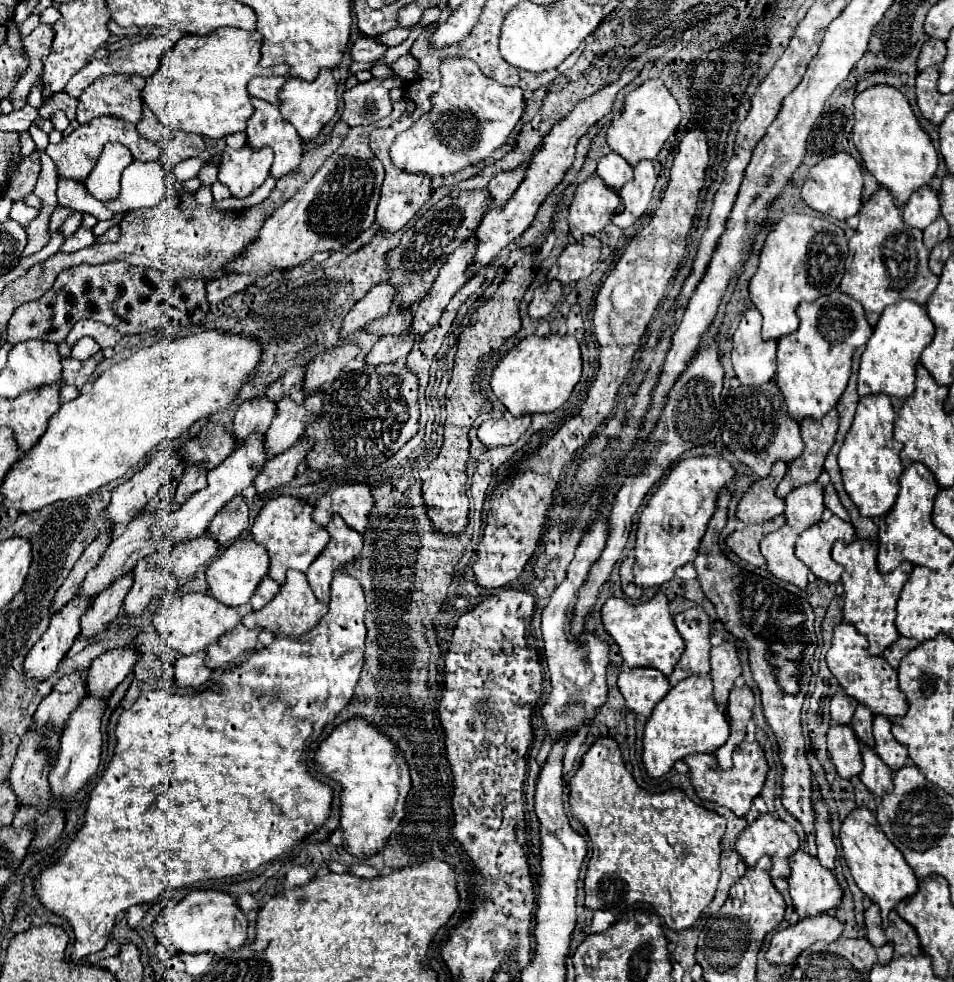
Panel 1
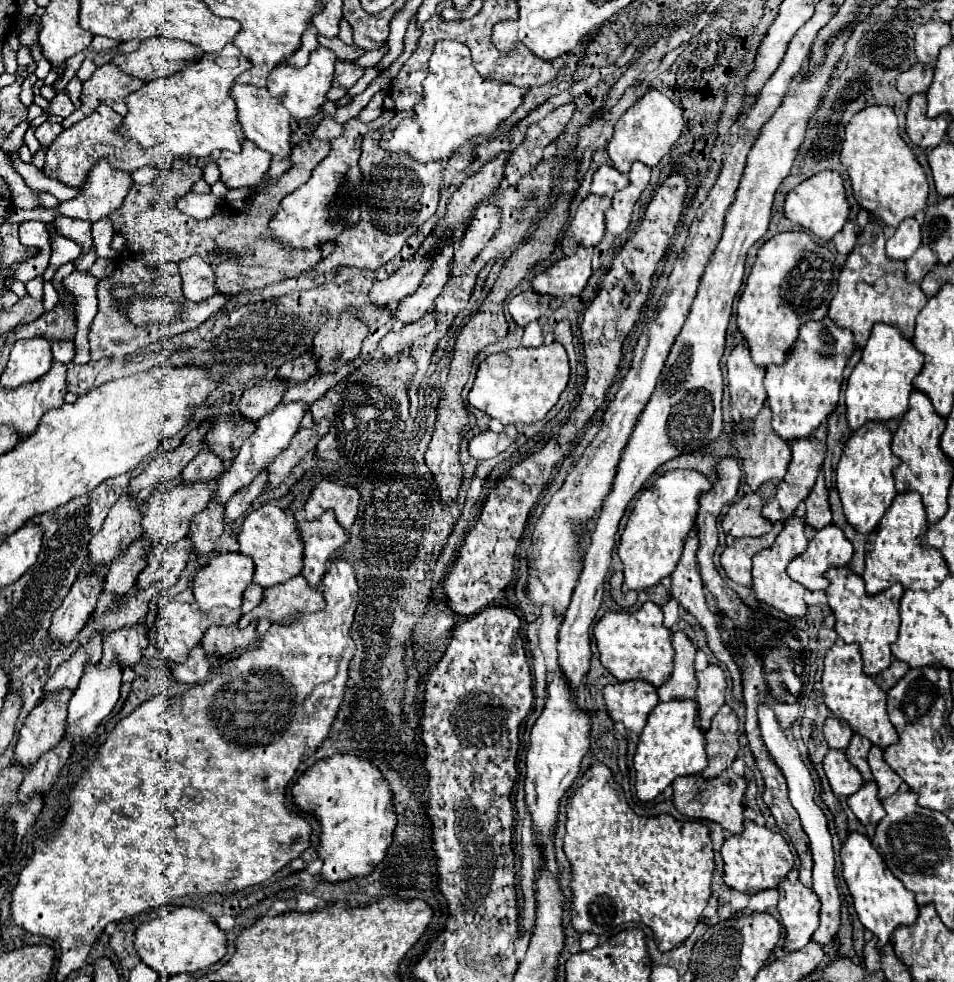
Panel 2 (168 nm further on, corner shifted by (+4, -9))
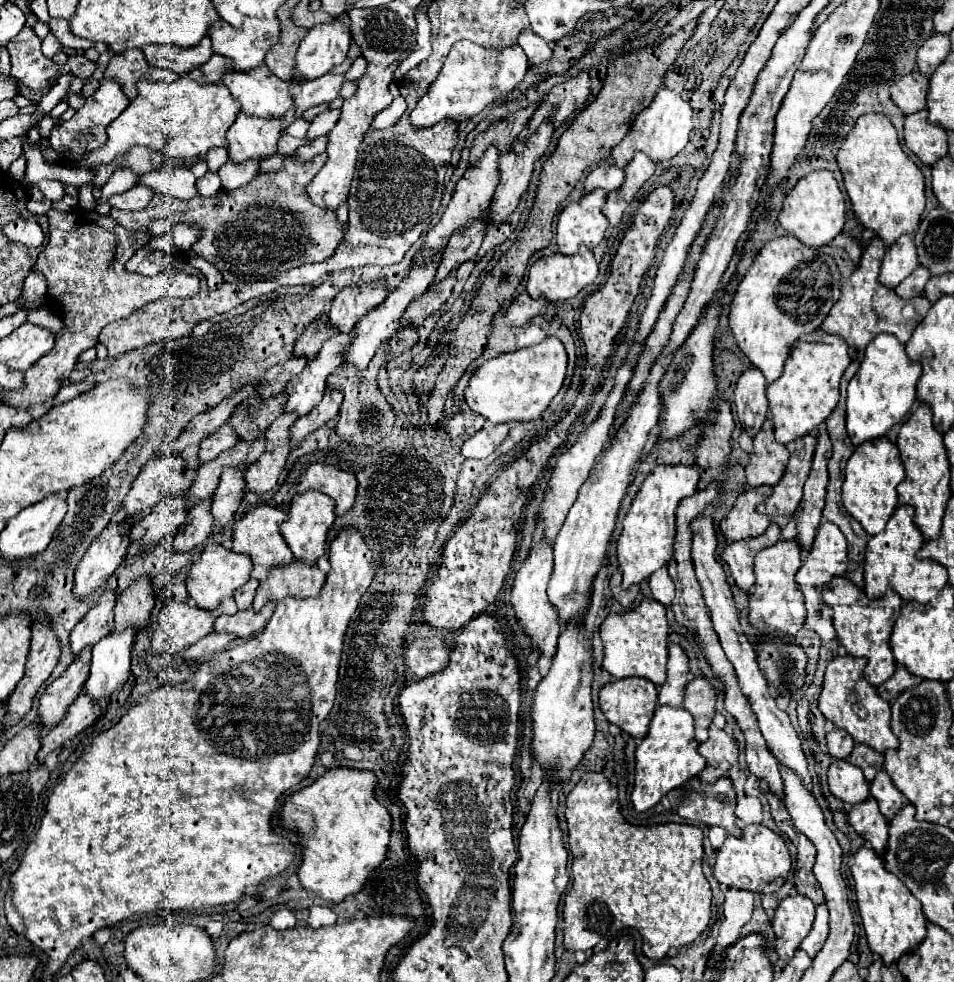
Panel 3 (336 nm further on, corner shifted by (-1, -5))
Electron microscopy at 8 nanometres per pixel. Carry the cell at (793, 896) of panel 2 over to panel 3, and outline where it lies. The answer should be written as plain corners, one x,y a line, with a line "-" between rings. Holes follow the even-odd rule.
801,894
787,896
779,902
775,916
773,916
773,928
777,934
777,952
783,962
789,962
803,942
803,938
811,932
815,920
815,904

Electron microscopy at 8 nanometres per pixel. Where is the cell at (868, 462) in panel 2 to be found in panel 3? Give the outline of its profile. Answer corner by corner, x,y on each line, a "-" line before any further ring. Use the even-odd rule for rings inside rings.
877,438
855,448
845,466
843,482
843,506
863,526
869,536
885,530
887,520
897,508
897,484
905,478
905,470
899,458
897,446
889,438

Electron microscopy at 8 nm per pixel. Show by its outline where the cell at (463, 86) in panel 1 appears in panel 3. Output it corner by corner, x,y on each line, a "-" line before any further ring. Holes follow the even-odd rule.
459,40
451,46
451,52
437,80
429,86
427,94
419,98
415,110
409,114
411,126
421,130
431,128
439,122
463,124
485,108
507,100
513,88
523,82
527,70
529,62
519,46
511,46
505,50
489,50
483,46
465,46
465,40

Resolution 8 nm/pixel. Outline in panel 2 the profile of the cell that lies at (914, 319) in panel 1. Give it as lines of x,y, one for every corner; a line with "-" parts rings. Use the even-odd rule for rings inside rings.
876,324
870,340
864,346
862,358
852,370
846,384
846,420
852,432
866,422
888,422
902,416
908,410
908,398
912,394
912,380
922,370
924,356
906,340
896,328
888,324

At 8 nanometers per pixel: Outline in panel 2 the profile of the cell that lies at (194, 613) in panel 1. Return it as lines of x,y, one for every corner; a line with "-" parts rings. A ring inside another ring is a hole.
166,602
158,614
156,614
156,626
158,626
158,642
156,648
158,652
172,660
172,662
184,662
188,658
188,652
200,644
204,632
212,624
236,624
240,620
242,612
240,610
230,610
227,607
212,608
208,612
192,606
192,604
180,604
180,602

